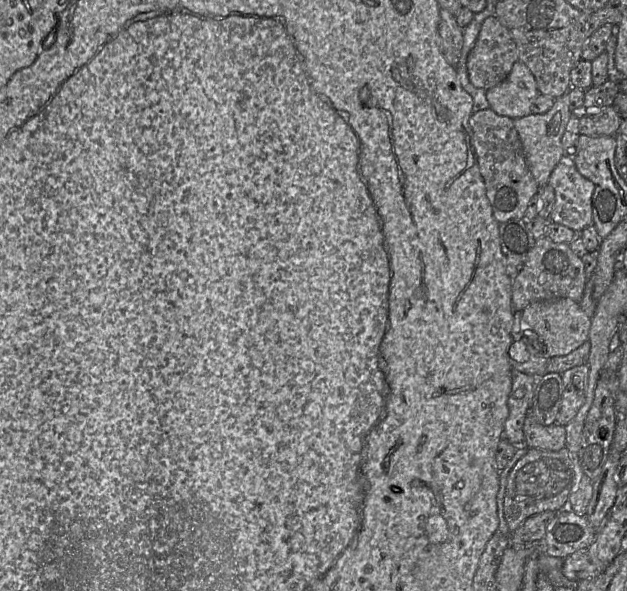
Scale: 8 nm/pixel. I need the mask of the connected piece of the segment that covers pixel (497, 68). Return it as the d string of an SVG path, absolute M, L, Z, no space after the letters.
M495 16L487 17L467 57L470 82L488 90L501 83L518 60L517 46L509 29Z

